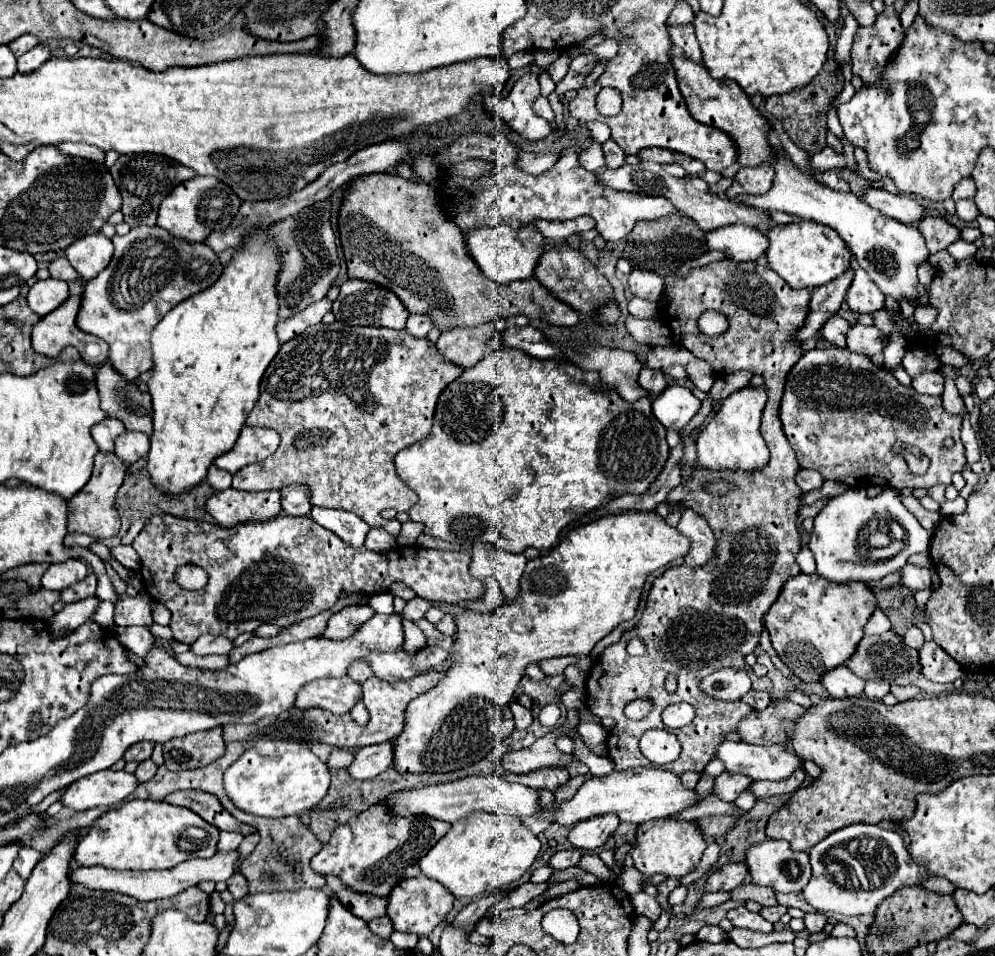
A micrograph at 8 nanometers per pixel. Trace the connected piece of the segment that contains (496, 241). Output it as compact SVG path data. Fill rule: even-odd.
M506 225L480 227L474 231L468 231L466 243L468 243L468 251L470 251L472 259L482 269L482 273L500 285L534 277L536 263L540 261L540 255L546 251L546 243L544 243L542 233L532 225L520 227L520 229L512 229Z

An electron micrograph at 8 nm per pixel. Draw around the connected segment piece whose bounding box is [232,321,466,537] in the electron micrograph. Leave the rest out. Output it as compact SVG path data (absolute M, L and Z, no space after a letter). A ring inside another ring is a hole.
M338 321L330 325L312 325L280 347L262 377L260 399L246 419L248 427L274 429L280 435L280 447L266 461L242 467L242 471L234 475L232 487L240 491L280 491L288 485L300 483L310 489L312 505L352 511L370 527L384 527L390 535L398 537L402 524L397 519L380 519L380 511L410 511L418 497L398 479L394 457L404 447L410 447L428 435L440 393L464 371L466 369L448 363L426 337L416 339L414 335L408 335L408 331L350 327Z

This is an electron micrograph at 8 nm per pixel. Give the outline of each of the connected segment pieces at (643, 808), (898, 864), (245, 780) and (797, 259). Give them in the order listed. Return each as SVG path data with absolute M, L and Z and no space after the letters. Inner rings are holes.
M636 767L628 771L614 771L606 777L592 777L586 781L574 799L566 803L554 803L556 809L556 823L560 825L574 825L578 821L590 819L594 815L604 815L614 811L620 821L628 823L644 823L652 819L666 819L682 813L698 805L702 799L696 789L684 787L678 775L662 769L662 767Z
M856 823L848 825L844 829L834 831L826 839L822 839L818 845L810 849L810 865L812 865L812 879L804 887L802 895L804 899L818 911L818 913L834 913L834 915L864 915L864 913L874 913L876 907L890 897L894 891L908 887L908 885L922 885L934 875L928 875L924 867L912 863L908 849L904 845L904 839L896 831L886 831L878 825L868 825L868 823Z
M256 739L224 773L224 789L236 807L260 817L300 815L316 807L330 787L330 773L304 743Z
M796 221L790 225L772 227L768 233L768 261L770 269L774 269L792 289L806 289L806 287L820 287L830 283L832 279L844 275L852 267L854 255L848 251L844 241L832 231L832 227L824 227L812 221Z

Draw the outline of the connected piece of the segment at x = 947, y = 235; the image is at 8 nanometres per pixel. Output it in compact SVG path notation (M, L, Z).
M924 217L918 229L922 231L930 253L938 253L956 239L960 239L960 229L948 223L944 217Z

